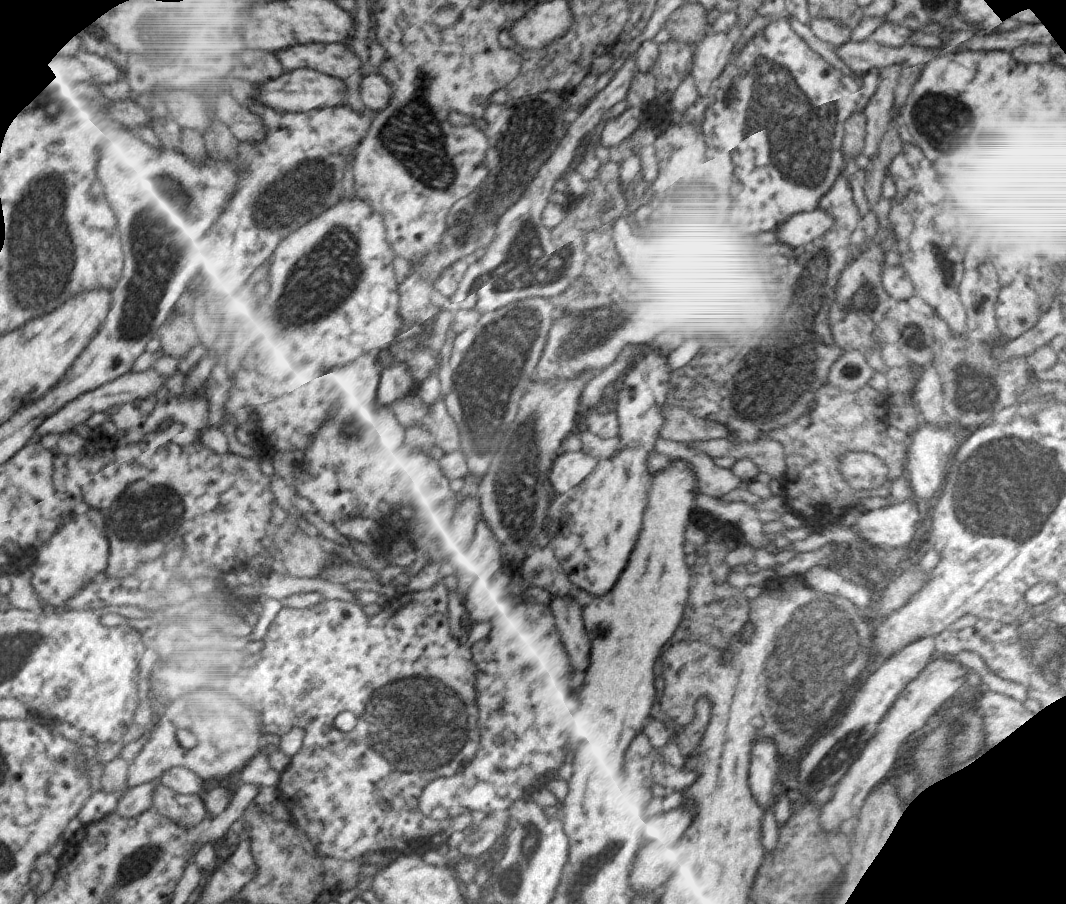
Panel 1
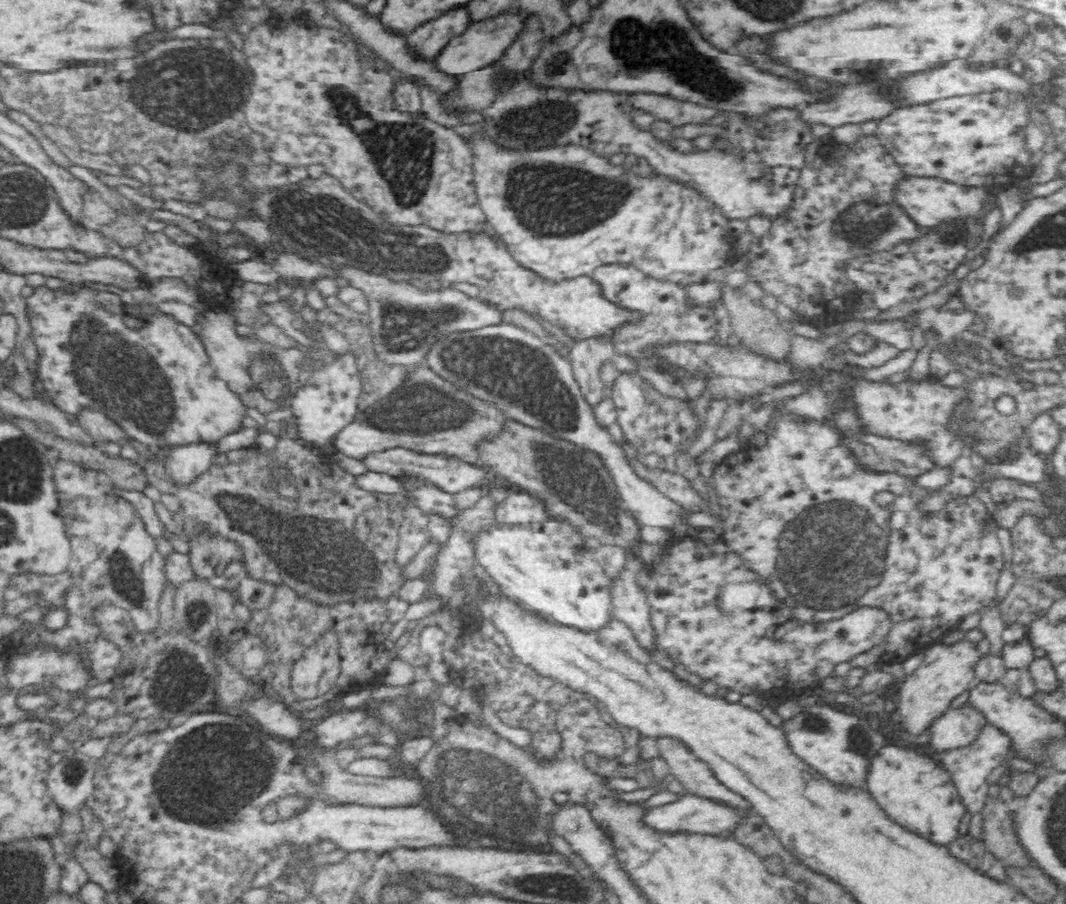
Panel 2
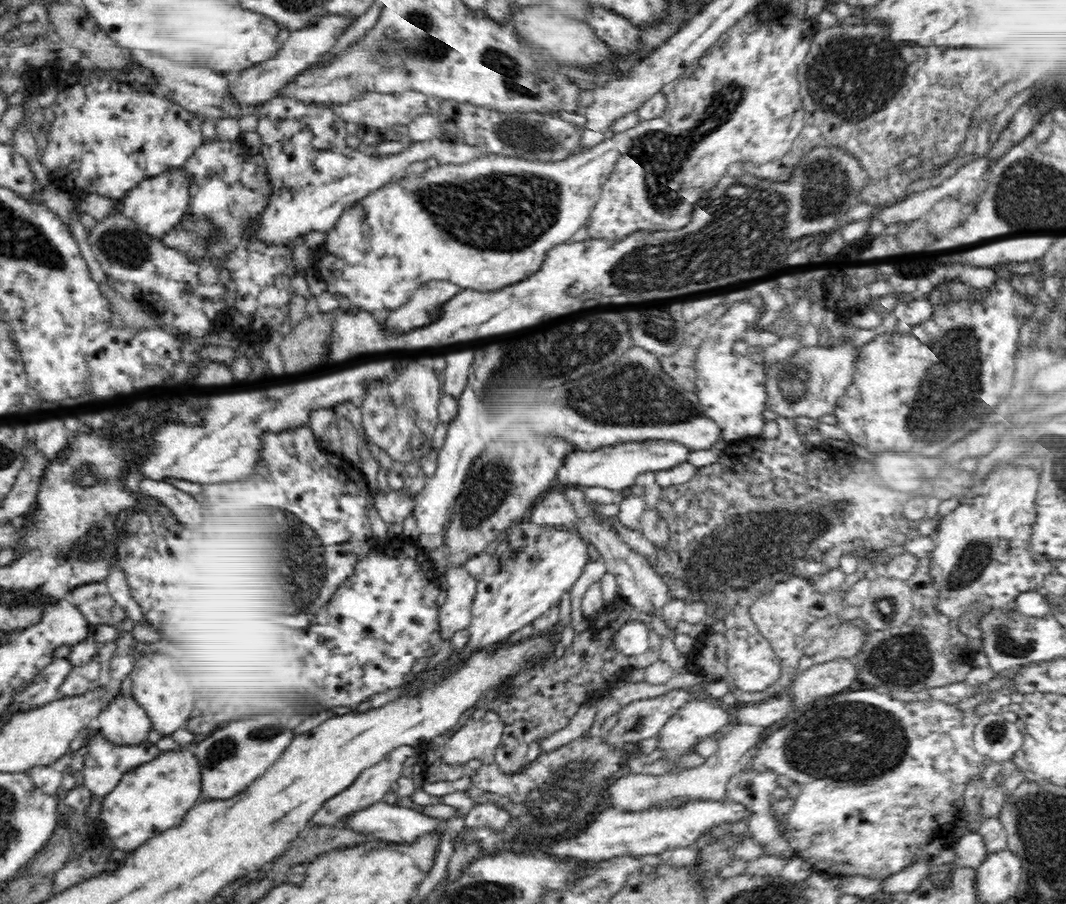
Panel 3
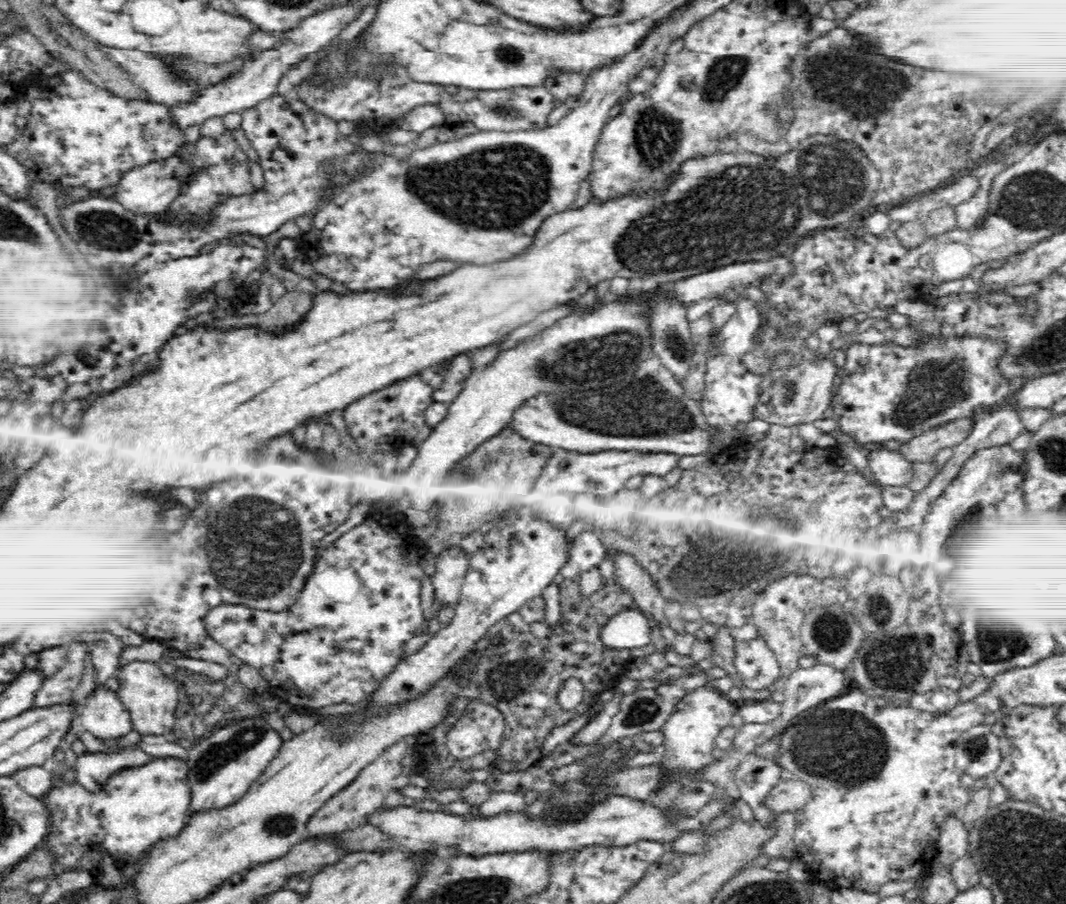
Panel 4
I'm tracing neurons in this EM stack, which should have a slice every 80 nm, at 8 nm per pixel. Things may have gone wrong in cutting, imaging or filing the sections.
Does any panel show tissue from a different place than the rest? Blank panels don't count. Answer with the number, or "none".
none

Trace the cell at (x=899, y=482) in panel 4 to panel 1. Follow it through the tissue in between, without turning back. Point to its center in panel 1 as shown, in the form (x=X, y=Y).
(x=803, y=228)

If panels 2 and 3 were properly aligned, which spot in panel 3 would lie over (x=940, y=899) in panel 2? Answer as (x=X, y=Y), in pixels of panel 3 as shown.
(x=128, y=902)

